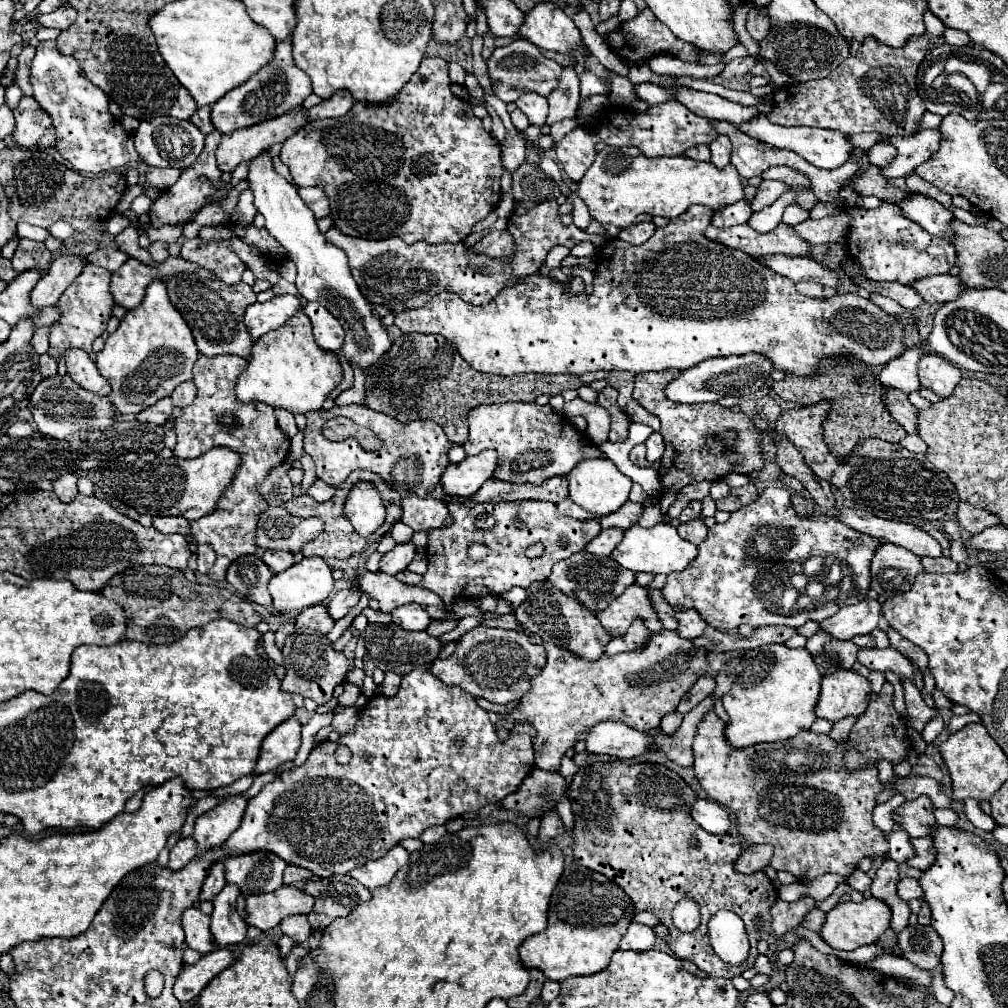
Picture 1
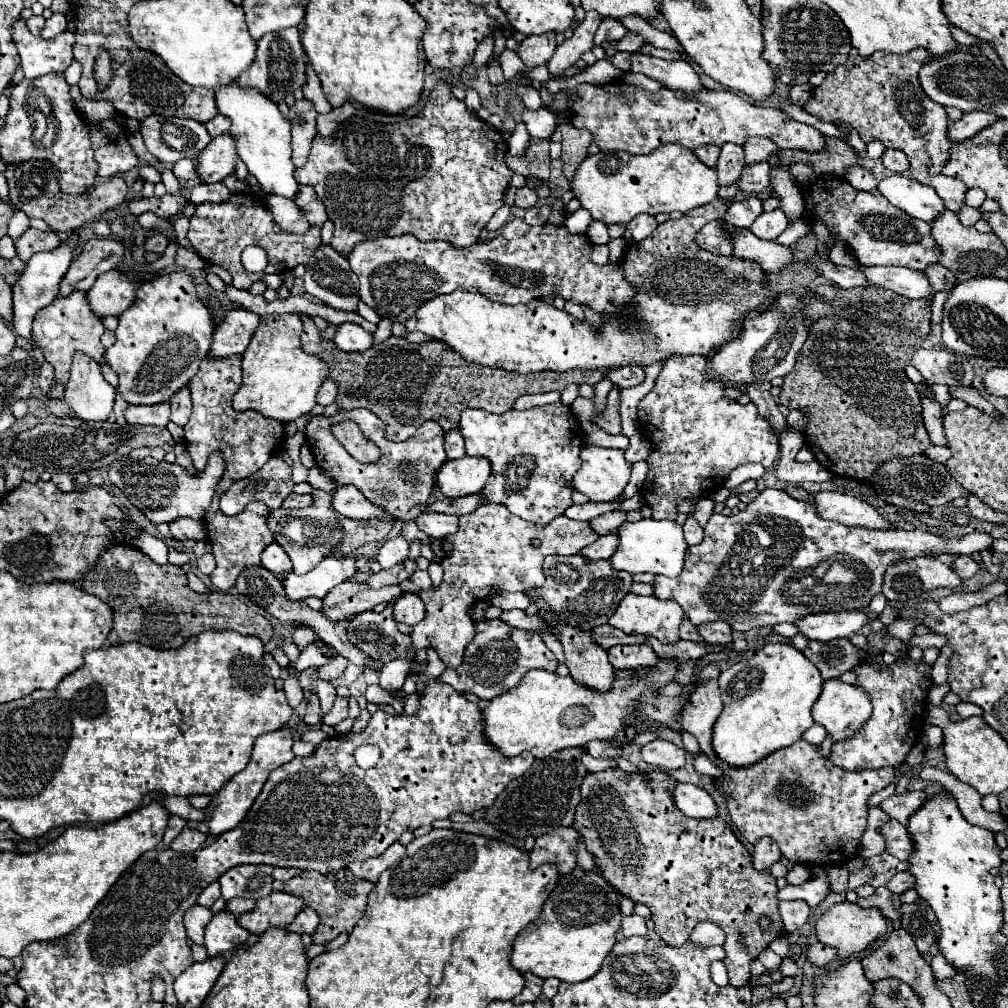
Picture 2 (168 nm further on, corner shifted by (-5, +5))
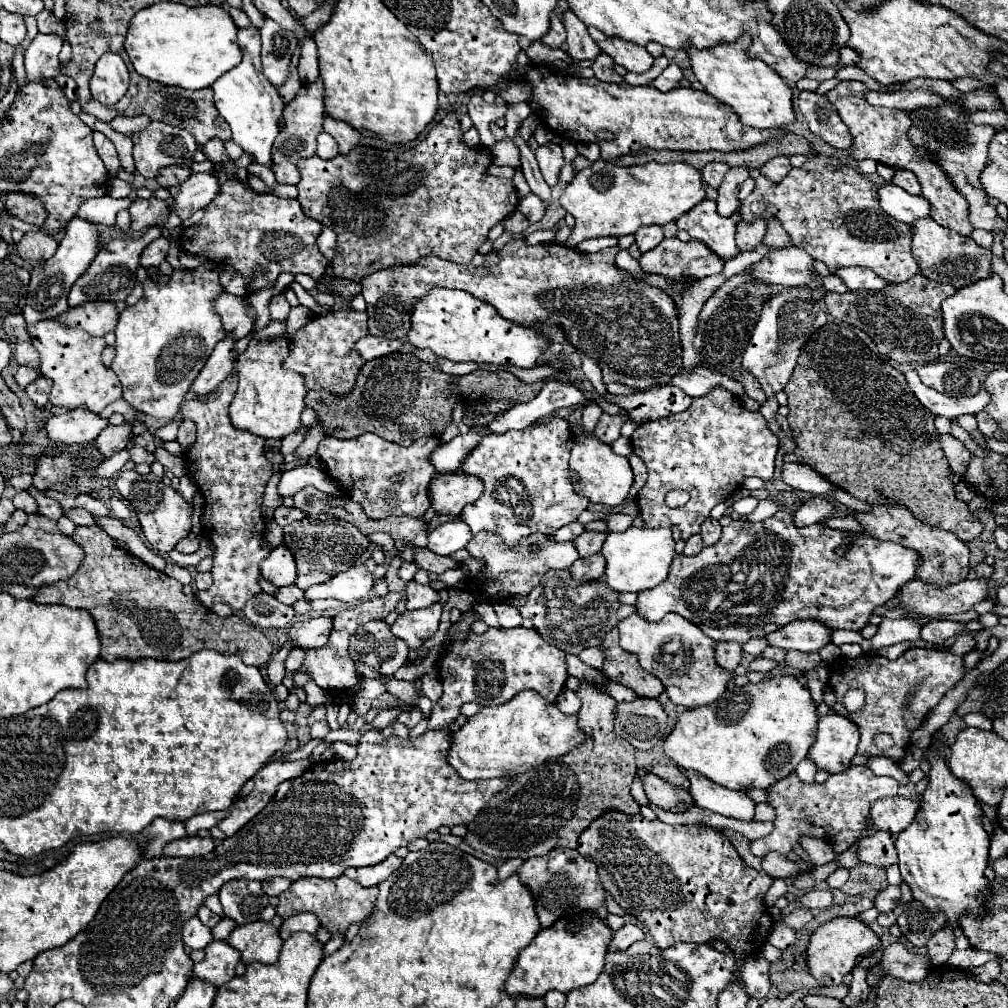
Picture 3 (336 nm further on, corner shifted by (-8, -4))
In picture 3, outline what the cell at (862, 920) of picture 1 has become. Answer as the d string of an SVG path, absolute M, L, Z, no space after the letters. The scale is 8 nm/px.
M836 917L832 921L822 923L814 935L810 937L810 945L806 951L806 961L810 973L816 977L820 985L840 985L844 975L848 975L856 963L860 963L868 953L880 947L880 937L860 919L856 917Z

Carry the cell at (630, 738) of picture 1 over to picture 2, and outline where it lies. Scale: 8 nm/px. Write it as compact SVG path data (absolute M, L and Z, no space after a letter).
M653 740L645 744L641 750L641 756L647 764L657 766L657 768L677 770L677 768L685 768L687 764L687 752L667 740Z

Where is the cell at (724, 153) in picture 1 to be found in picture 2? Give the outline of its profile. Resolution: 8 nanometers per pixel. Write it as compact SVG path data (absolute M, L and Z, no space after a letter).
M723 144L721 156L719 156L719 162L715 168L717 176L719 176L719 186L731 186L733 182L737 182L743 168L745 168L743 148L735 146L735 144Z

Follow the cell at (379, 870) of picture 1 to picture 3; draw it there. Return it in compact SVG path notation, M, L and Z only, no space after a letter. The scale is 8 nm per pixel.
M390 855L386 861L382 861L378 865L370 865L370 867L348 867L344 871L344 875L348 875L354 881L358 881L362 887L374 887L374 885L386 881L400 865L402 865L402 859L396 857L396 855Z

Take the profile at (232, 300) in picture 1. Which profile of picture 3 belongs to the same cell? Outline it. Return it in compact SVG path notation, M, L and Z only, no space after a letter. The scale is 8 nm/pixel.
M86 301L86 303L72 307L66 313L58 315L58 319L68 327L72 327L72 325L82 327L90 335L104 337L108 331L116 329L118 309L116 309L116 303Z

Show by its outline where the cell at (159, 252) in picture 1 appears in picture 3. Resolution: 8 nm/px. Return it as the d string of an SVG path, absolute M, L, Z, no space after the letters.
M160 237L156 241L152 241L144 251L142 251L142 257L140 257L140 265L142 267L158 267L166 261L166 255L168 255L168 247L170 247L170 241L166 237Z

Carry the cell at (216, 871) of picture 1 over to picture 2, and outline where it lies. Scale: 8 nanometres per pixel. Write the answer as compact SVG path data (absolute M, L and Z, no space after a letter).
M213 882L213 884L209 884L209 886L207 886L207 888L205 888L205 890L199 894L199 898L197 898L197 904L211 908L211 906L213 906L213 902L215 902L219 896L221 896L219 882Z

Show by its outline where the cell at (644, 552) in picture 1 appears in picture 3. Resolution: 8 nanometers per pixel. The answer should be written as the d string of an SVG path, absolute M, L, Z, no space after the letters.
M628 527L622 533L608 533L608 539L604 541L602 555L606 557L606 581L612 589L626 593L626 591L646 591L668 577L670 563L676 557L676 541L672 537L670 527L658 527L658 529L638 529Z

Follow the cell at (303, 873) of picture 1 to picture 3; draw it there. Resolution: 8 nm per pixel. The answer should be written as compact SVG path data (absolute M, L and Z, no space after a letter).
M274 877L274 879L268 879L266 883L264 883L264 893L266 895L280 895L280 893L284 893L288 887L292 885L292 881L290 879L282 879L282 877Z

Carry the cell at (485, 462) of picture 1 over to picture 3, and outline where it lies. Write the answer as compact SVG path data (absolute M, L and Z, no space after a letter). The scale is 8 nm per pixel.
M466 473L436 475L430 483L430 497L436 513L458 517L466 505L478 501L482 489L482 481Z

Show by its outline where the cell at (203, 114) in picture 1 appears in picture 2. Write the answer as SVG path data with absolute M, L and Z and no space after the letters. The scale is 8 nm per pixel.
M217 114L213 120L209 120L209 122L205 124L205 128L207 128L209 134L211 134L211 138L221 136L223 132L227 132L229 126L231 126L231 124L227 124L227 118L225 118L225 116L219 116L219 114Z

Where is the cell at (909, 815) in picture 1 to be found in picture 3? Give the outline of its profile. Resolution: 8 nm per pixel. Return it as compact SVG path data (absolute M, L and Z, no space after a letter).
M900 795L884 797L872 805L870 817L872 817L876 829L900 833L912 823L912 819L918 813L918 807L920 807L920 803L900 797Z

